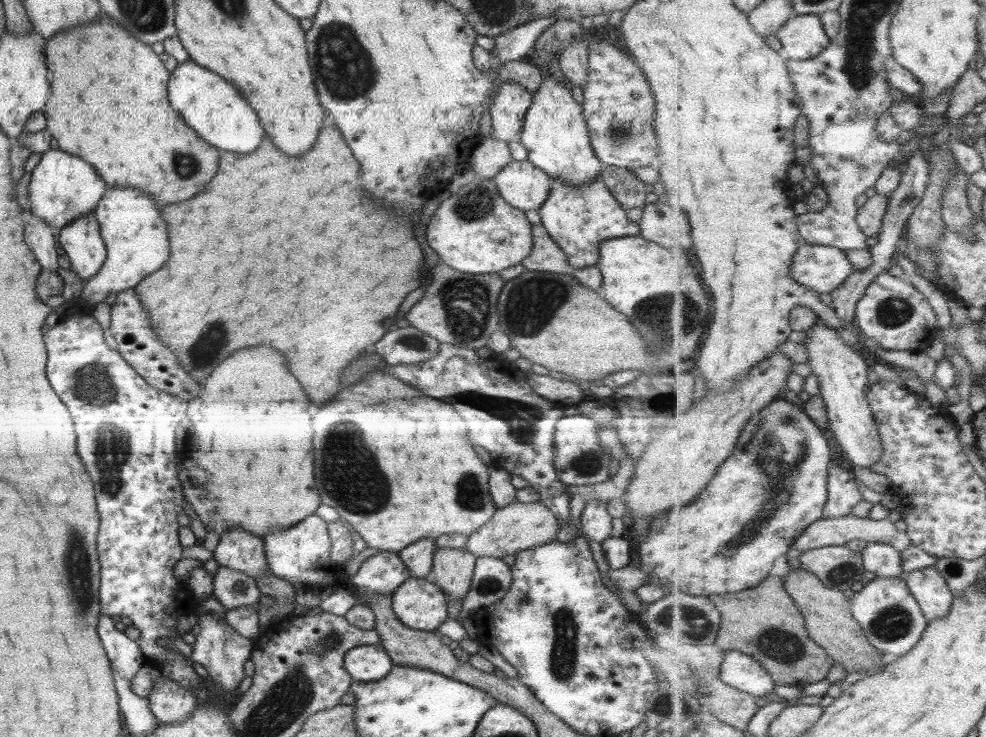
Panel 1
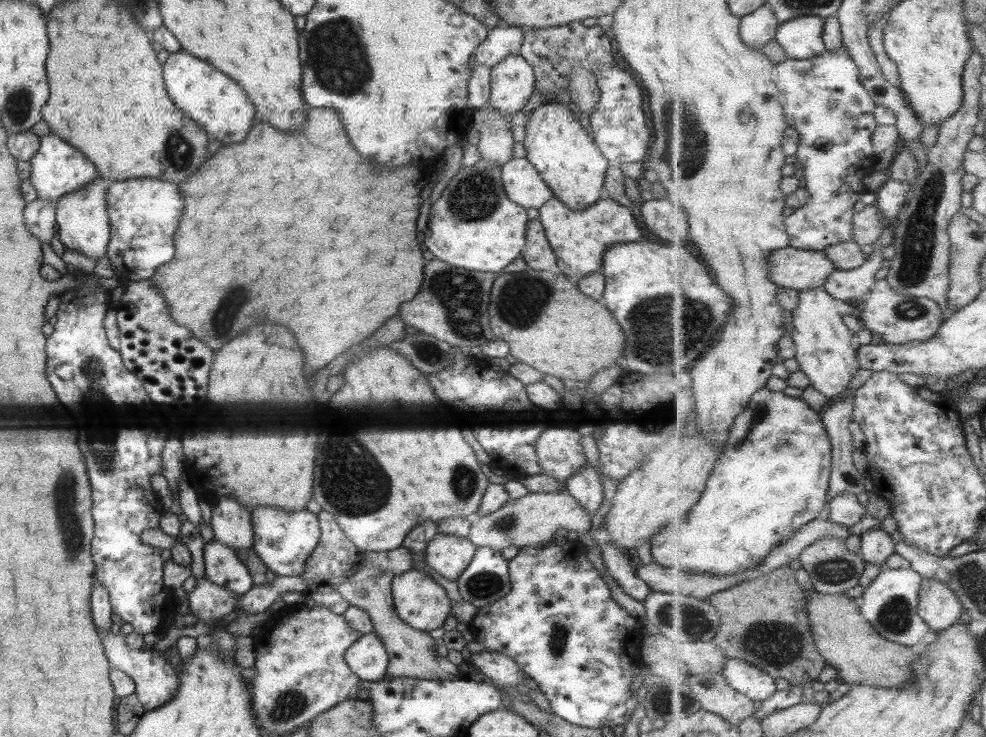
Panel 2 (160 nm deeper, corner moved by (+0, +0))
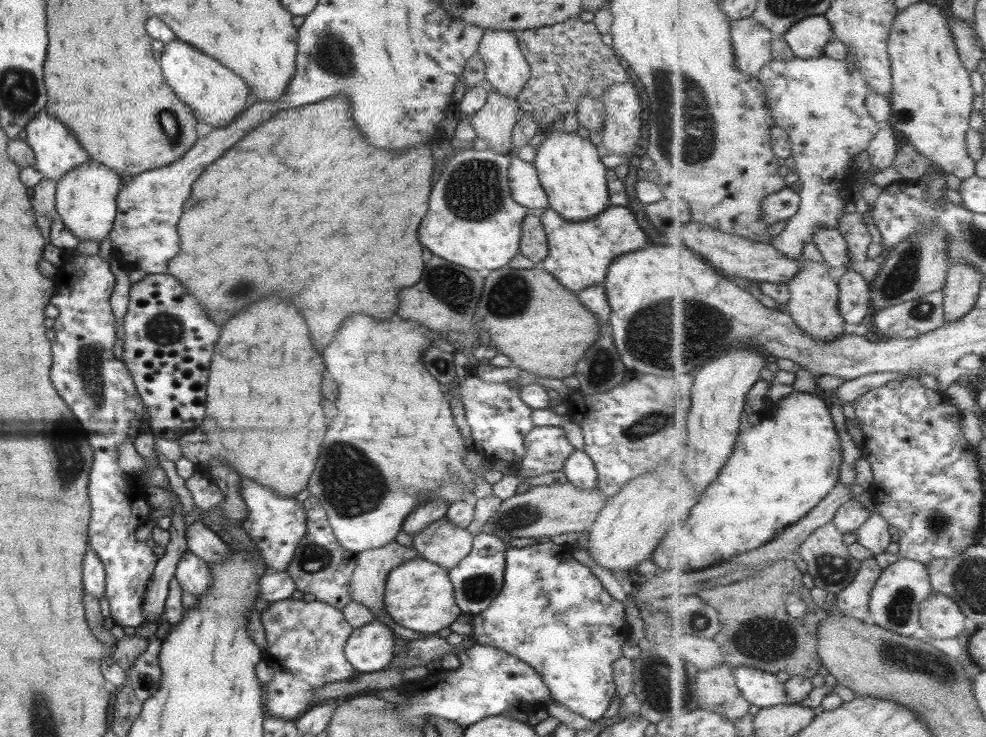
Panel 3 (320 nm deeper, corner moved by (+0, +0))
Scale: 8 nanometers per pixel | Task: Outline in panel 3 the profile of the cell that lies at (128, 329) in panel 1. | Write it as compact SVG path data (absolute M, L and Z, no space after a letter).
M169 273L146 274L131 285L124 316L123 363L144 406L154 439L200 426L206 407L208 368L220 328Z

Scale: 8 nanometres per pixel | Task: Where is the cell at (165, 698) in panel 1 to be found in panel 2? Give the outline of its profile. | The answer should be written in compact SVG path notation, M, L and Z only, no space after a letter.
M110 630L98 632L98 637L110 667L120 670L134 682L134 695L145 711L153 710L156 706L167 702L167 699L174 697L178 678L173 668L163 658L162 653L156 653L151 648L131 650L123 641L124 637L118 632L112 633Z

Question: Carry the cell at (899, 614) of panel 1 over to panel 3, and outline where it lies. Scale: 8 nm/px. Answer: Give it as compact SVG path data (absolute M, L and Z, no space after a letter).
M902 557L883 570L875 589L871 592L872 622L895 634L903 634L909 638L915 636L923 628L920 622L922 603L927 601L933 592L928 566L924 562Z

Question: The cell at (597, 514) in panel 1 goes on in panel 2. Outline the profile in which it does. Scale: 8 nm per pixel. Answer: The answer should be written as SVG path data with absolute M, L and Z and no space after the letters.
M585 463L565 479L563 488L579 503L579 506L583 507L583 510L588 512L590 518L603 500L601 487L603 479L595 470L595 467Z

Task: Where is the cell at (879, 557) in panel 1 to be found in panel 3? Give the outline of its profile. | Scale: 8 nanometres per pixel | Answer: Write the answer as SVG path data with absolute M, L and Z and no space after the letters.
M871 507L871 516L865 524L862 524L856 531L857 542L866 546L874 556L887 553L889 542L893 542L897 537L891 535L889 531L889 522L879 512Z

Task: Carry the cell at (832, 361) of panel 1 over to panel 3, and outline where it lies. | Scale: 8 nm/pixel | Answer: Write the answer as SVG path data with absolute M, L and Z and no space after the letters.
M803 261L801 270L787 284L791 293L791 300L786 304L788 313L806 333L820 341L832 341L850 331L850 325L840 311L838 277L830 272L830 267L827 262Z

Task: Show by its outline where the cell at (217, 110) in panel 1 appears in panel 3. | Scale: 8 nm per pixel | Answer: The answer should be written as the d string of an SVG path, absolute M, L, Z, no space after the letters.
M179 39L166 42L160 53L159 66L164 81L183 105L191 110L196 123L207 124L213 129L223 128L233 122L241 110L248 107L251 94L245 81L214 58Z

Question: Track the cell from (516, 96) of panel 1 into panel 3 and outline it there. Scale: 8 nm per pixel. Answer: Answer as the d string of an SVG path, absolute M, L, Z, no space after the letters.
M485 31L476 54L483 64L483 81L487 87L515 100L527 80L529 65L512 31Z

